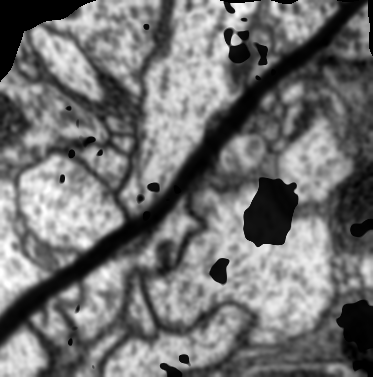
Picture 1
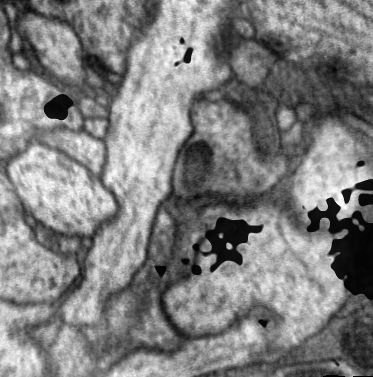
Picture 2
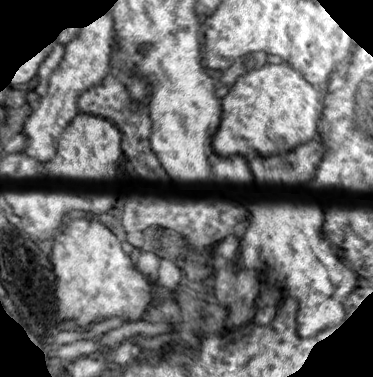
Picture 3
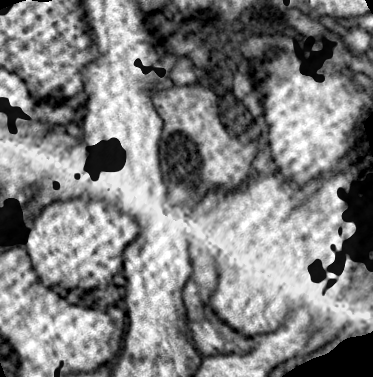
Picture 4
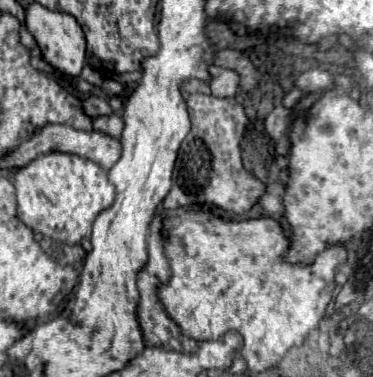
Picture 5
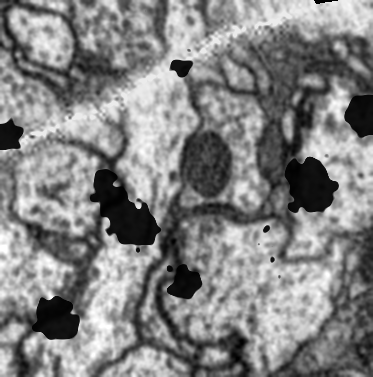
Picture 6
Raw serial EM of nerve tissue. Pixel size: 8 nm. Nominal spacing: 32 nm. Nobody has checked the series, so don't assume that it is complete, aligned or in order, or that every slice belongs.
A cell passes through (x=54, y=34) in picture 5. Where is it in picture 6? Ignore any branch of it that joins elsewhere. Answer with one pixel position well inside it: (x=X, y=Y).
(x=47, y=39)

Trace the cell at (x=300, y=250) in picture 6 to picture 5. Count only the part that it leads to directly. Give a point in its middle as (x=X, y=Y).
(x=347, y=175)

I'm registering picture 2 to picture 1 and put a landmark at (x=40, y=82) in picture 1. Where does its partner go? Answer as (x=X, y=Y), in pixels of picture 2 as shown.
(x=30, y=76)

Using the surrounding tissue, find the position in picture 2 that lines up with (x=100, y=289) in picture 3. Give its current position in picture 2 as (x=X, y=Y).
(x=342, y=157)

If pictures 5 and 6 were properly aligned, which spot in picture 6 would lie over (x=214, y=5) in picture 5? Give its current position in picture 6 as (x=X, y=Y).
(x=216, y=9)

